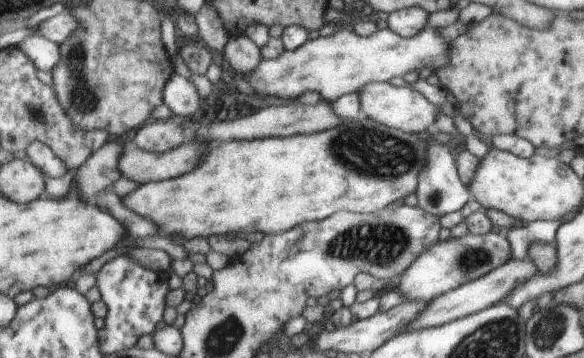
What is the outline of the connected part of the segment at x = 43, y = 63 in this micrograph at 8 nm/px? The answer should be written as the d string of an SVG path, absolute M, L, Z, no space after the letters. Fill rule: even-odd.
M36 33L19 42L19 49L33 61L41 71L51 71L61 61L59 44L41 37Z

